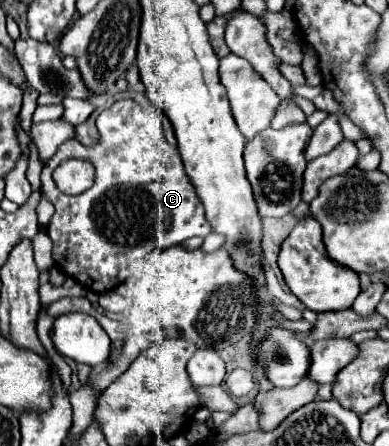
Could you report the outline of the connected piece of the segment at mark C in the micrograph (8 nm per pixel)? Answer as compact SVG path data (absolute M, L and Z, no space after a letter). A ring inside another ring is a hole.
M120 99L112 107L104 109L98 115L96 127L100 131L100 143L96 143L94 147L84 147L82 143L78 143L78 139L68 139L66 143L62 143L58 147L56 155L42 167L42 195L56 207L48 227L46 227L46 233L54 241L52 257L60 271L74 277L78 283L82 283L86 289L90 289L94 293L112 291L120 283L123 283L126 297L132 297L132 289L138 283L138 279L142 277L144 263L146 263L146 257L150 255L150 251L178 245L196 235L206 237L212 231L210 231L210 223L206 221L206 215L204 215L204 205L198 199L194 185L184 171L180 153L174 145L170 145L166 141L162 123L156 115L148 115L132 99ZM72 157L86 157L96 169L94 185L80 195L62 193L52 179L54 169L62 161L72 159Z

